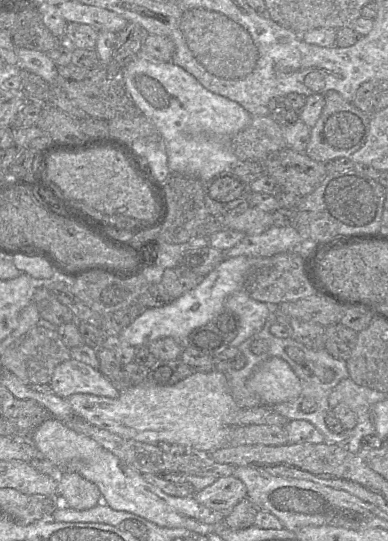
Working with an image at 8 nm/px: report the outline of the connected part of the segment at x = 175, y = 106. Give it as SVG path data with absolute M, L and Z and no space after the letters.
M134 57L123 69L124 87L137 107L156 128L165 142L171 173L183 174L207 182L223 173L232 172L239 162L232 151L232 138L244 130L252 116L240 104L206 89L194 76L171 62L149 61Z

